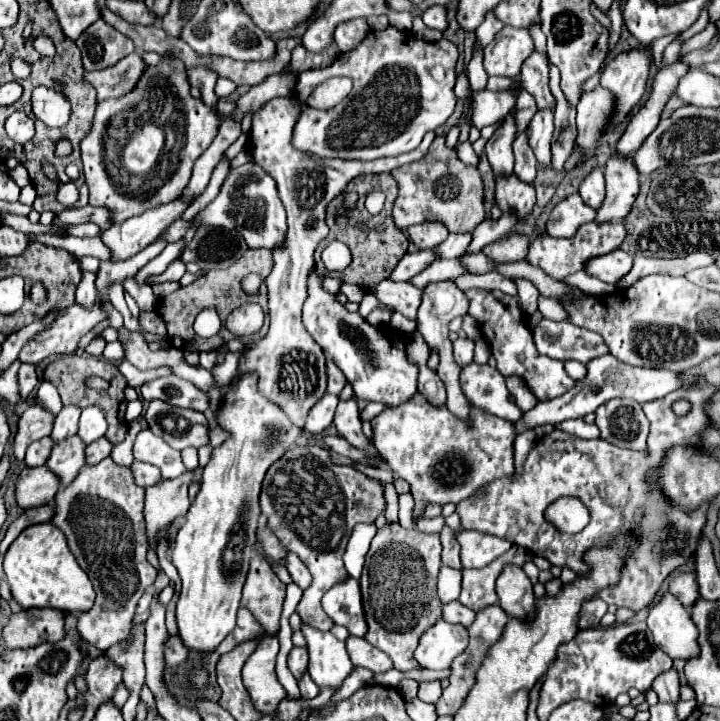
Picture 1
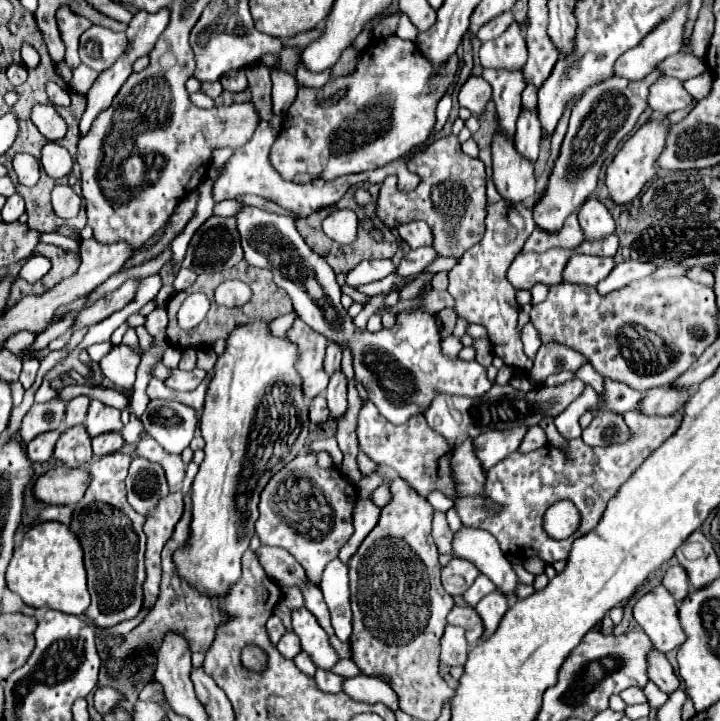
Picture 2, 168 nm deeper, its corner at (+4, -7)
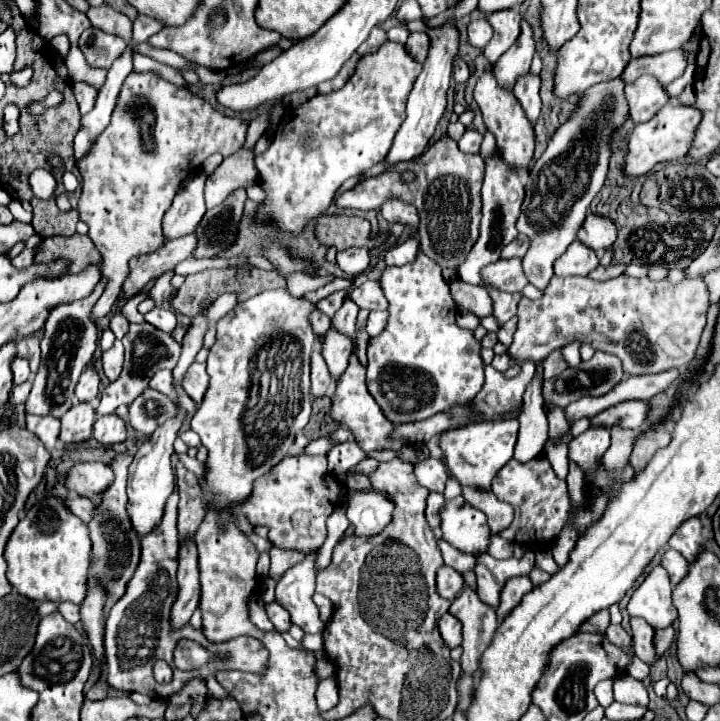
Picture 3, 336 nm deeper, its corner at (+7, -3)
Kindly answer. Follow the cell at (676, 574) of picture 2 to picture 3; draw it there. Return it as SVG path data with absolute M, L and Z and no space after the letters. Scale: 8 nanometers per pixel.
M671 548L663 554L661 566L667 570L673 586L677 586L687 576L687 572L689 572L689 564L685 562L685 558L677 550L671 550Z

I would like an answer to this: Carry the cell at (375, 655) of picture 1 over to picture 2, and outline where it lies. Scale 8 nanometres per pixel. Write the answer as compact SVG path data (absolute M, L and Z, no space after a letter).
M330 636L330 646L336 650L336 654L338 654L340 658L352 658L350 644L348 644L348 642L342 642L342 640L338 640L336 636Z

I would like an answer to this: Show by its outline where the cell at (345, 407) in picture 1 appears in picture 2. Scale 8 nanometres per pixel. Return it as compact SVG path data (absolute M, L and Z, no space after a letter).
M342 370L334 372L330 376L330 384L326 388L326 400L328 400L328 408L330 408L330 416L334 420L338 420L340 416L344 416L346 408L348 408L348 402L346 402L346 376Z

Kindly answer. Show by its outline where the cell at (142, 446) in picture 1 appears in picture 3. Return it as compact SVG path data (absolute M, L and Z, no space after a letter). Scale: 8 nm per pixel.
M153 308L151 312L145 314L145 320L147 320L149 324L153 324L157 330L169 332L169 334L175 330L175 324L177 324L175 314L169 312L169 310L163 310L163 308Z

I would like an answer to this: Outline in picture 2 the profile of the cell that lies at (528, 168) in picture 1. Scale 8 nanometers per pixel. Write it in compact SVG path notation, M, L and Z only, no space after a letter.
M522 108L516 124L516 150L522 156L528 156L528 160L536 162L540 138L542 138L542 128L538 120L538 112Z

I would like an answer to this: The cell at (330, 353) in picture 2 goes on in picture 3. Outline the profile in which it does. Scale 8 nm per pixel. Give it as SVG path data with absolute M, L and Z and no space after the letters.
M347 298L341 306L341 310L331 318L331 326L337 328L341 334L345 336L353 336L355 334L355 318L357 318L359 308Z

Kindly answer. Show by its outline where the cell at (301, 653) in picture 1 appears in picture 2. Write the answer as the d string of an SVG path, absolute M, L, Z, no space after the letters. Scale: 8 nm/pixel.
M286 632L286 634L280 638L280 642L276 644L276 648L282 652L282 656L288 656L288 658L294 658L294 656L302 650L296 632Z

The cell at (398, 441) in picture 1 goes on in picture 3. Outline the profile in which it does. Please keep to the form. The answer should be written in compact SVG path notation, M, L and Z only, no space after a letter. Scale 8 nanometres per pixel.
M357 356L349 358L347 370L337 382L337 392L335 392L335 400L333 400L333 406L331 406L331 416L333 416L333 420L345 424L353 432L357 446L365 452L391 450L395 454L401 454L401 450L407 448L405 440L393 440L391 434L393 434L393 428L397 428L397 426L383 416L381 408L377 406L377 402L369 394L367 384L365 384L365 368L357 362Z

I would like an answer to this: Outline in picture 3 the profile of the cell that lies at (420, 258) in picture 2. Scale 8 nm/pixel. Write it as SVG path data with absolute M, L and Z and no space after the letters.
M409 238L407 242L391 248L385 252L385 262L387 266L401 266L401 264L409 264L417 258L419 252L419 244L417 238Z

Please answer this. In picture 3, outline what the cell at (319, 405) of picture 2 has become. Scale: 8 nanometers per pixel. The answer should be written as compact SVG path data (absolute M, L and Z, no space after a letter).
M315 344L313 354L311 354L311 394L315 398L323 398L329 386L331 386L331 378L327 372L327 364L321 356L319 344Z

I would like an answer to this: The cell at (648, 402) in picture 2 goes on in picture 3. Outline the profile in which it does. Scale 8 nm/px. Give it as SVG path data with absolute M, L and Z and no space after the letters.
M627 400L621 402L601 414L597 414L595 418L591 418L593 426L613 426L619 424L623 428L631 428L631 430L641 430L645 424L645 418L649 414L649 404L643 400Z

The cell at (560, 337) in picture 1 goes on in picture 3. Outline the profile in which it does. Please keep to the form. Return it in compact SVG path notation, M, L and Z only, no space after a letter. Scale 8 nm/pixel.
M539 362L539 368L529 382L529 388L525 390L523 396L523 412L519 416L521 428L519 428L519 440L515 446L515 460L519 462L529 462L537 458L543 452L543 446L549 438L549 428L547 428L547 416L541 406L541 368L543 364Z

